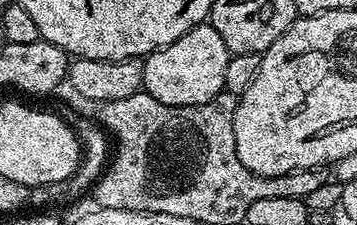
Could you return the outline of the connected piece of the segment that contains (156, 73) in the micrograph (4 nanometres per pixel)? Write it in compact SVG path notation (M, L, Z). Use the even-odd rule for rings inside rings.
M196 26L144 59L143 90L165 105L205 104L224 91L230 57L223 36L219 36L213 26Z

